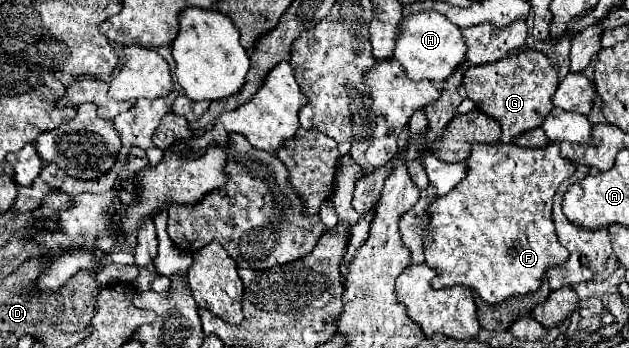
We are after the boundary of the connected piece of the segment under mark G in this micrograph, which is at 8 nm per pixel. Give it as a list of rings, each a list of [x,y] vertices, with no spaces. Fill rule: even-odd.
[[[531,47],[521,49],[511,57],[505,57],[489,65],[471,65],[469,69],[465,69],[463,75],[463,87],[467,91],[467,97],[475,103],[479,111],[483,111],[489,117],[495,117],[501,123],[503,131],[499,143],[515,143],[513,139],[517,139],[519,135],[531,131],[533,127],[541,127],[545,115],[549,115],[555,107],[551,97],[557,85],[557,67],[551,63],[547,55]]]

